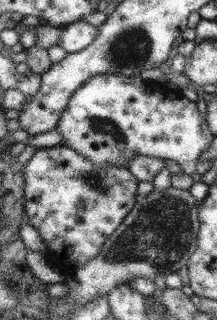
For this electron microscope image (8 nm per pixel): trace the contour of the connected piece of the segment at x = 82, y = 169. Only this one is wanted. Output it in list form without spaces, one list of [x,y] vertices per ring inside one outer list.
[[[68,147],[37,148],[22,167],[24,177],[24,208],[28,224],[47,245],[46,258],[57,265],[65,277],[100,250],[101,244],[115,231],[137,198],[138,179],[123,167],[95,167],[88,159]]]

